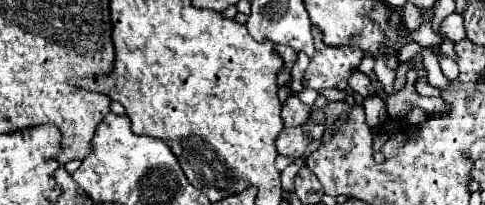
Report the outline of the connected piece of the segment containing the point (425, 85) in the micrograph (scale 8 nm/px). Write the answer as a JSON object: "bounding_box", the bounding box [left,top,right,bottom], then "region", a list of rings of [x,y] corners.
{"bounding_box":[415,78,441,97],"region":[[[420,78],[415,83],[416,91],[422,96],[440,97],[441,91],[431,86],[425,78]]]}

